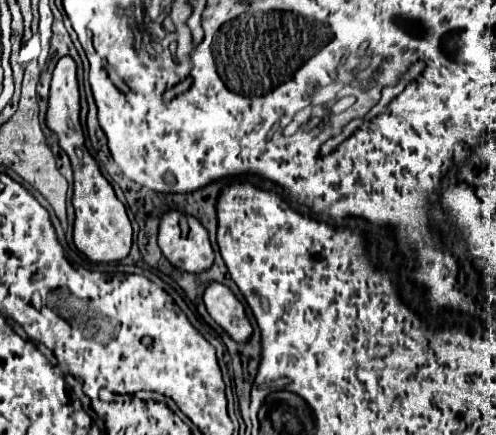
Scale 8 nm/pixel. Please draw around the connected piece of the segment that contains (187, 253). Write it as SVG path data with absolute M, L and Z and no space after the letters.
M169 210L161 216L159 248L165 258L187 272L203 272L213 264L213 248L203 224L189 214Z

